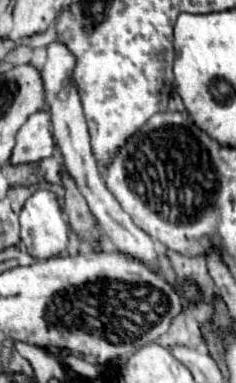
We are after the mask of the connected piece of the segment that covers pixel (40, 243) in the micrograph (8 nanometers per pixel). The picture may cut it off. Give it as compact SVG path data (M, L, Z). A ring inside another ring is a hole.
M38 191L24 203L20 227L24 247L38 261L60 255L68 245L68 225L52 191Z

